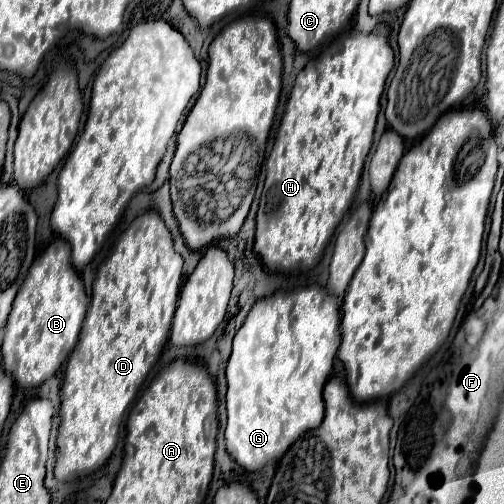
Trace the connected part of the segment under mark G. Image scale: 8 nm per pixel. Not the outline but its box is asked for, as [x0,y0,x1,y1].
[226,285,340,471]

